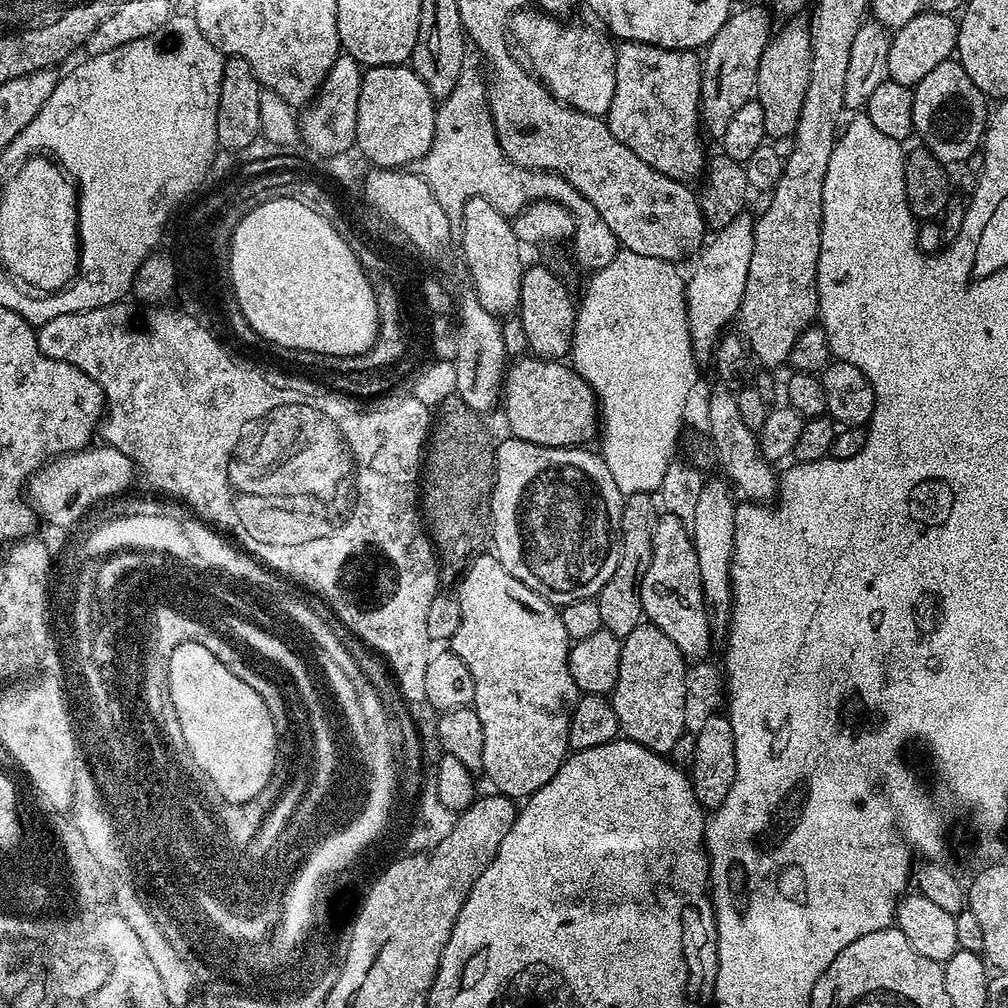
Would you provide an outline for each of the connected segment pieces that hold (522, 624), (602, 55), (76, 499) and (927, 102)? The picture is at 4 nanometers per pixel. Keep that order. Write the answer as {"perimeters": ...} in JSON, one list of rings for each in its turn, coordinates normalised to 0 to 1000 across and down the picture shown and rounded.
{"perimeters":[[[[481,550],[472,553],[459,568],[458,574],[454,579],[455,583],[454,594],[457,601],[457,620],[454,621],[453,628],[450,629],[446,636],[446,645],[450,649],[454,649],[454,653],[458,653],[458,657],[462,657],[462,661],[466,661],[466,669],[470,673],[468,698],[471,701],[475,714],[478,715],[478,766],[479,769],[484,769],[485,776],[492,781],[489,783],[495,789],[505,792],[513,792],[512,790],[523,792],[531,788],[538,780],[542,780],[542,776],[546,776],[546,772],[550,772],[550,768],[554,768],[554,764],[558,761],[565,746],[563,725],[565,724],[567,705],[573,693],[573,684],[569,673],[565,669],[565,661],[563,660],[565,636],[562,629],[562,621],[558,621],[556,603],[534,590],[530,585],[526,585],[526,581],[514,577],[514,573],[510,573],[510,569],[502,566],[498,562],[498,558],[492,555],[491,551]]],[[[524,11],[511,13],[506,21],[507,39],[515,51],[516,48],[520,51],[523,66],[559,103],[585,115],[602,116],[609,97],[612,45],[602,35],[594,36],[587,28],[578,28],[575,24],[563,24],[559,28],[556,25],[559,23],[543,12]]],[[[88,442],[79,448],[68,448],[55,458],[49,458],[30,474],[26,488],[36,506],[56,524],[67,526],[77,511],[96,503],[98,496],[104,498],[118,494],[128,487],[131,475],[137,469],[131,453],[121,450],[115,444]]],[[[941,58],[936,60],[931,65],[927,65],[927,69],[923,69],[923,73],[919,73],[919,77],[915,77],[915,81],[907,84],[905,96],[907,97],[905,126],[908,134],[910,136],[913,134],[912,142],[920,147],[923,153],[927,153],[927,157],[934,163],[951,165],[963,154],[973,150],[976,133],[980,130],[982,99],[981,96],[974,93],[974,89],[970,89],[970,85],[966,85],[962,73],[958,73],[958,69],[954,69],[951,60]]]]}

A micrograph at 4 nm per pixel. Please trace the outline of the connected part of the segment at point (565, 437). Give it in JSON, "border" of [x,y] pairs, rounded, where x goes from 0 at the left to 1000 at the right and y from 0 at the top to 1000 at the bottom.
{"border":[[[520,351],[517,357],[509,356],[507,360],[503,362],[500,370],[500,379],[498,382],[498,405],[500,401],[500,413],[504,416],[504,425],[509,434],[514,437],[521,437],[522,438],[530,438],[531,440],[537,440],[538,442],[546,442],[547,444],[566,444],[579,438],[582,433],[592,432],[593,429],[593,398],[591,391],[588,389],[582,379],[577,376],[572,370],[570,365],[564,363],[563,360],[554,357],[538,357],[535,353],[529,353],[527,351]]]}

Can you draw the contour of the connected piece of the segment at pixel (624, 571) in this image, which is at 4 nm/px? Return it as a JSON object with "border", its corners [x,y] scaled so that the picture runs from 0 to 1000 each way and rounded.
{"border":[[[645,488],[629,490],[620,495],[615,519],[613,565],[605,569],[605,577],[601,577],[601,581],[597,581],[595,590],[590,592],[593,606],[597,608],[598,626],[616,633],[623,631],[625,625],[632,623],[640,614],[635,586],[637,573],[641,573],[641,565],[645,565],[645,554],[649,550],[649,522],[653,511],[651,495],[652,493]]]}

